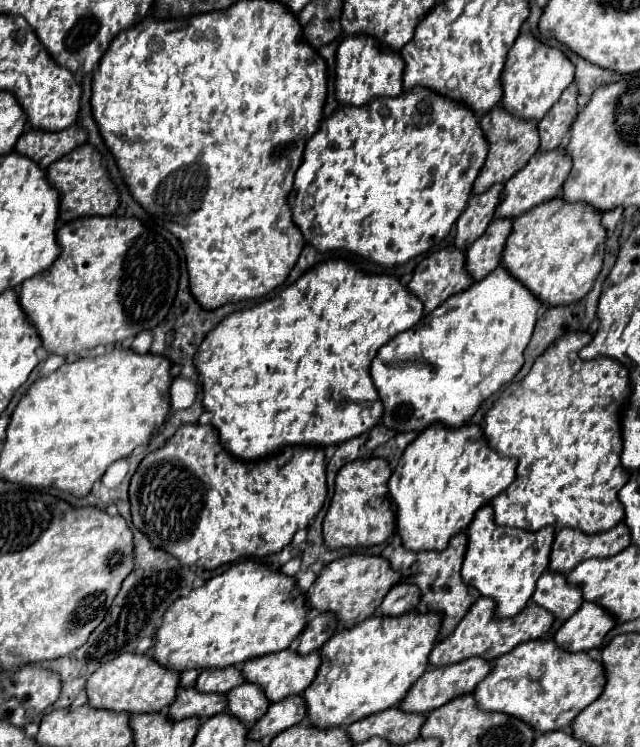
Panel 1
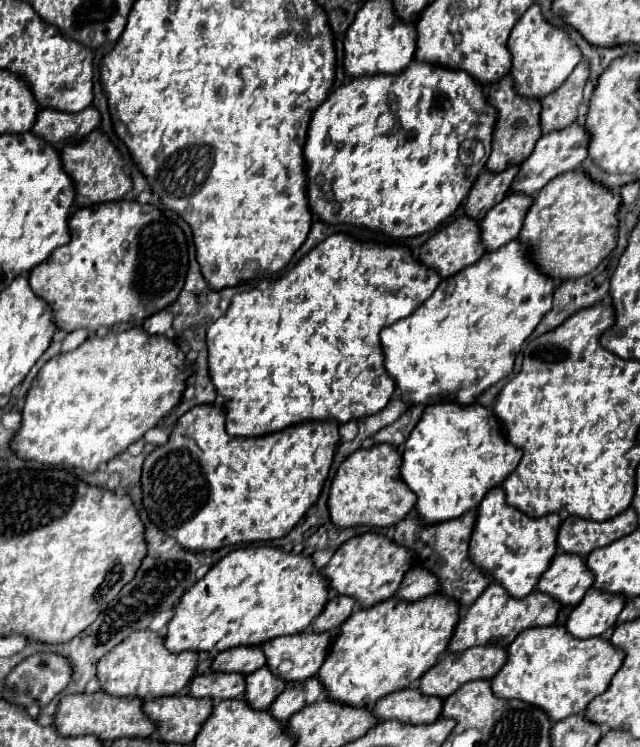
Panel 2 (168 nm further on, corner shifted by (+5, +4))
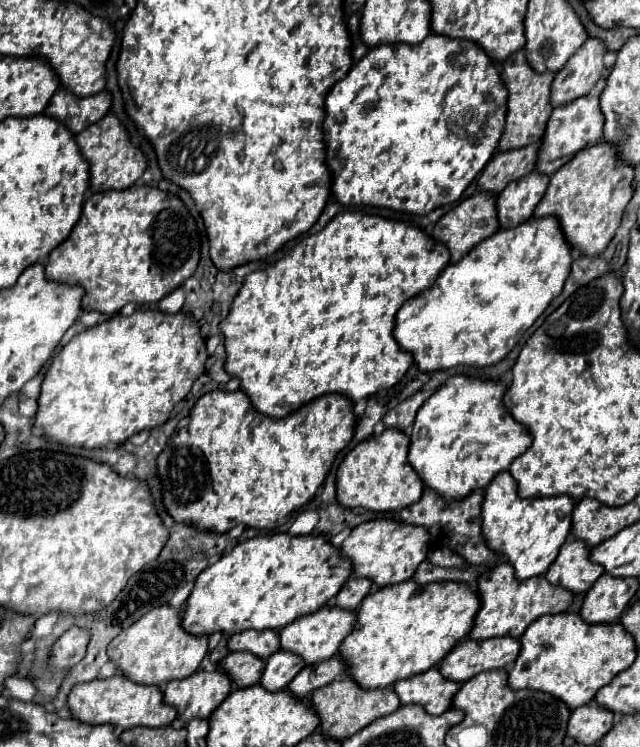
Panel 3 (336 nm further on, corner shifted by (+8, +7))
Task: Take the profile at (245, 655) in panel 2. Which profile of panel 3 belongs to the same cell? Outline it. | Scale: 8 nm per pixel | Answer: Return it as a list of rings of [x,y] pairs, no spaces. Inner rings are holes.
[[[245,630],[243,634],[233,634],[229,638],[229,650],[247,650],[255,656],[267,660],[279,650],[279,632],[275,630]]]

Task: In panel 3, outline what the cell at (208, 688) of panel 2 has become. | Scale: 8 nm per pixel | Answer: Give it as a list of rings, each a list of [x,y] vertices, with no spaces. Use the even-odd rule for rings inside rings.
[[[239,652],[239,654],[229,654],[219,666],[229,672],[235,686],[247,688],[259,682],[265,662],[261,658],[255,658],[255,654]]]

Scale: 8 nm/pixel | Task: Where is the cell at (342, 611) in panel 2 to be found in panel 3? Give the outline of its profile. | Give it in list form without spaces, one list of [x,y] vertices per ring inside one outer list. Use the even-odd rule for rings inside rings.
[[[349,578],[345,582],[345,586],[341,588],[341,592],[335,596],[337,598],[337,606],[339,608],[347,608],[347,610],[355,610],[359,608],[361,600],[369,594],[373,582],[369,578]]]

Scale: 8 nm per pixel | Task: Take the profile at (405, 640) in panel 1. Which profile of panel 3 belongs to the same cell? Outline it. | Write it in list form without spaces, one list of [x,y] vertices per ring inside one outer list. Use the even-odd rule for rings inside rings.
[[[407,580],[395,586],[383,586],[363,598],[357,608],[357,624],[343,640],[339,656],[347,660],[347,672],[359,686],[387,688],[397,680],[437,666],[471,632],[477,612],[477,590],[465,582],[419,586],[415,580]]]

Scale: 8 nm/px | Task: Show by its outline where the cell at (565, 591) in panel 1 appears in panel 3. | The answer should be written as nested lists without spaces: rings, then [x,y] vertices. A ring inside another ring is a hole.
[[[575,538],[565,542],[559,550],[557,560],[547,570],[545,578],[555,586],[571,590],[573,594],[587,592],[603,574],[603,566],[591,562],[589,552],[591,550],[587,550],[583,542],[575,542]]]

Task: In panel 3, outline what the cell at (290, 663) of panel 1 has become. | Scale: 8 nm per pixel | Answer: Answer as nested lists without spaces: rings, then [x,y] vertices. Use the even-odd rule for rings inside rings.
[[[323,606],[315,614],[297,618],[291,626],[285,626],[279,632],[281,648],[287,652],[299,654],[305,660],[305,664],[309,664],[309,666],[323,662],[339,652],[343,638],[351,632],[351,626],[355,626],[355,618],[357,618],[357,612],[353,612],[353,610],[339,610],[339,606]]]

